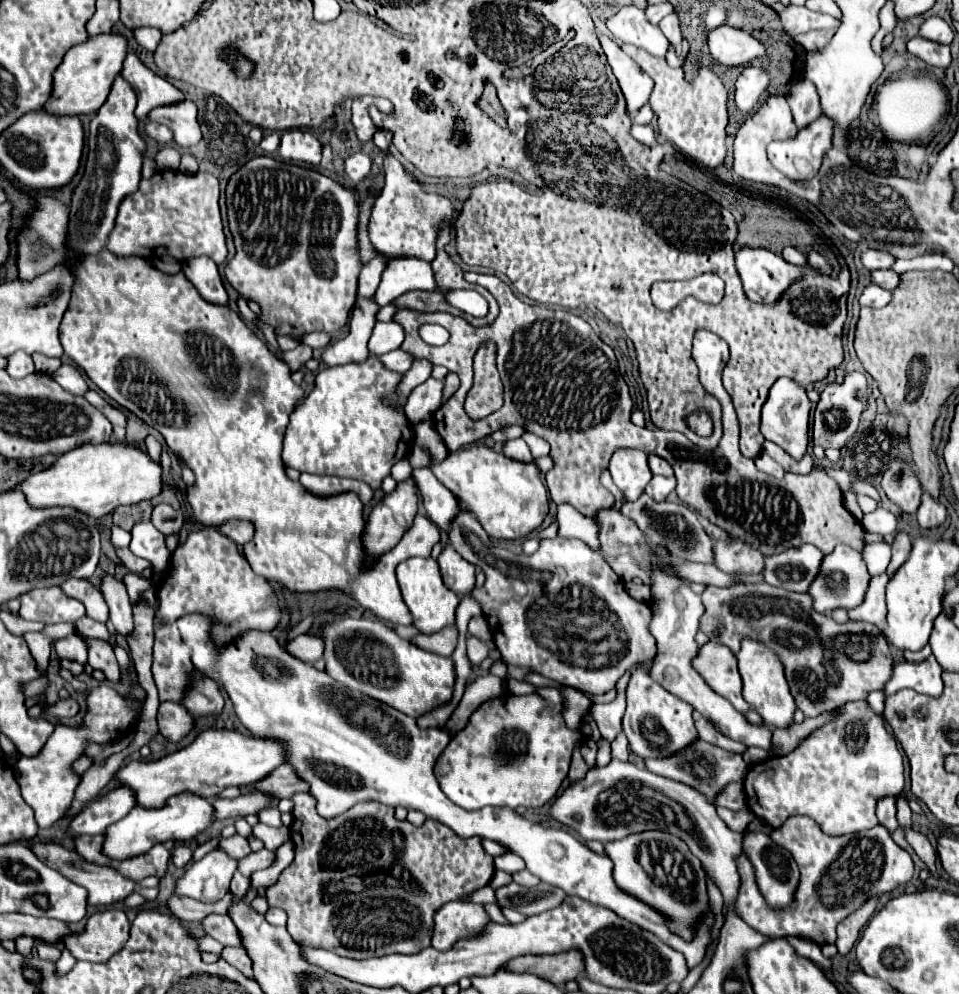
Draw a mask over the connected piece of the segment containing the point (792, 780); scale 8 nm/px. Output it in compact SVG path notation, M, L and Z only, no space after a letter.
M867 701L845 703L833 713L835 719L811 731L793 753L751 765L745 779L747 805L773 829L781 827L793 815L807 815L827 835L865 831L879 825L875 817L879 795L901 793L903 757L895 737L885 727L883 715L873 713Z

